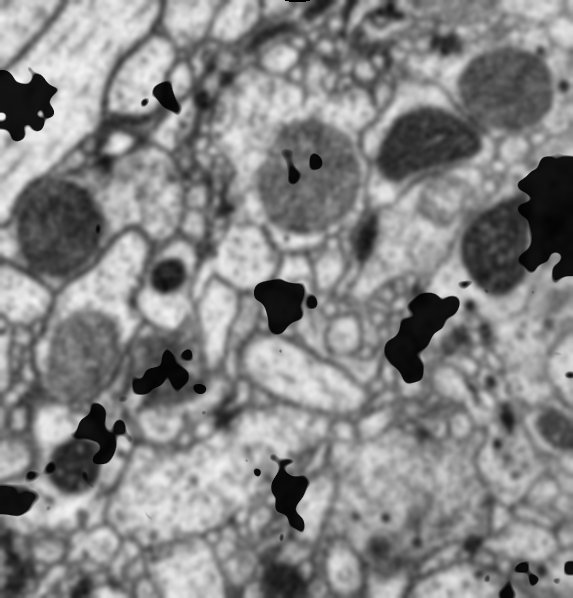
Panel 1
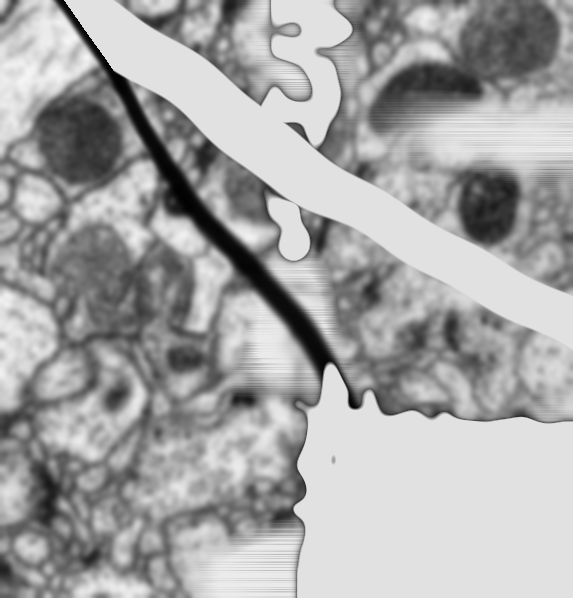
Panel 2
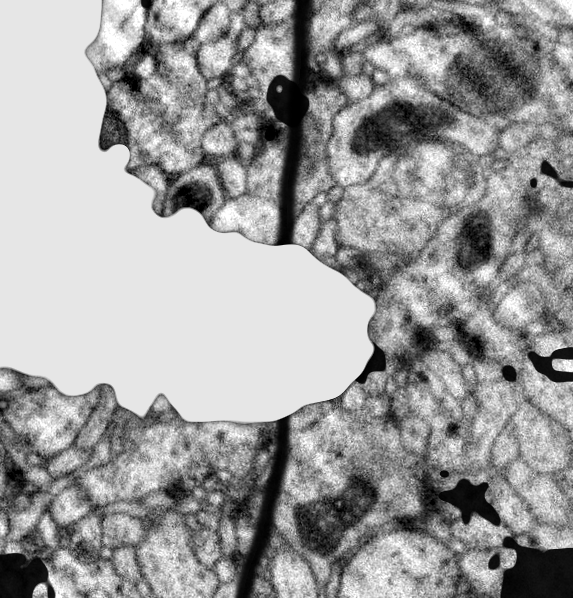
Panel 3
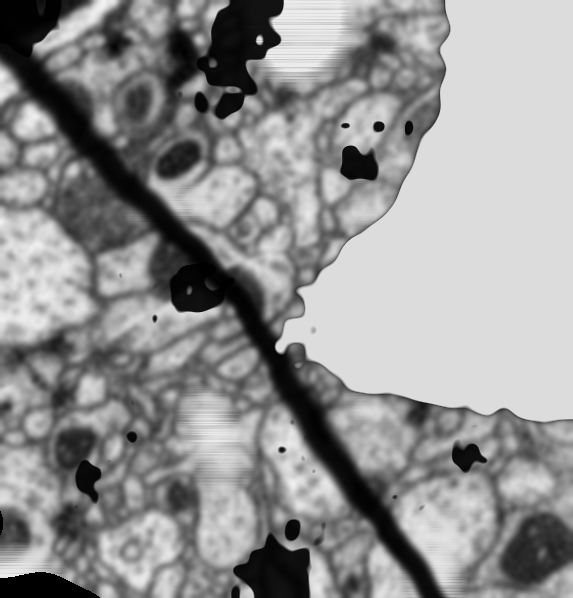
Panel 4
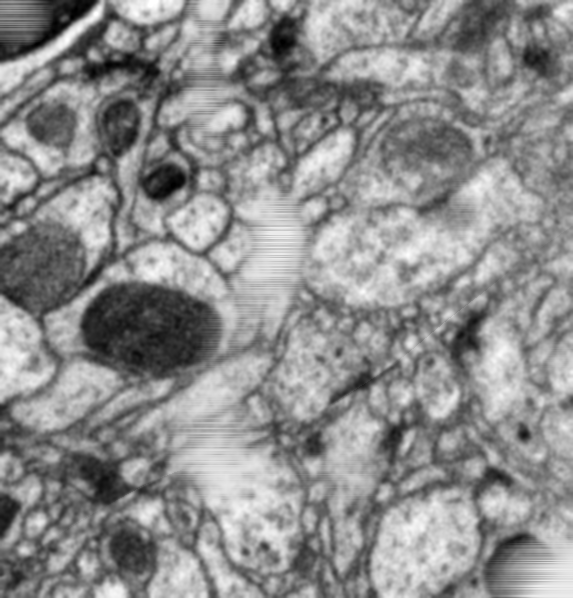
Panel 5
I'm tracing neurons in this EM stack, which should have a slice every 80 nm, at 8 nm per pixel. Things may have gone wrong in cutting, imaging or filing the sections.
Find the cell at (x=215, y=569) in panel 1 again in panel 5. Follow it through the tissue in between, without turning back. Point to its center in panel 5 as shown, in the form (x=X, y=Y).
(x=179, y=594)

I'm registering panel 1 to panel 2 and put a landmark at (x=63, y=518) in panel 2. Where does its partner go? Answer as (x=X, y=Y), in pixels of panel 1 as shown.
(x=38, y=587)

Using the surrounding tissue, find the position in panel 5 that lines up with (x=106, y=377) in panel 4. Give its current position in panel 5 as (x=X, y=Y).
(x=24, y=448)

